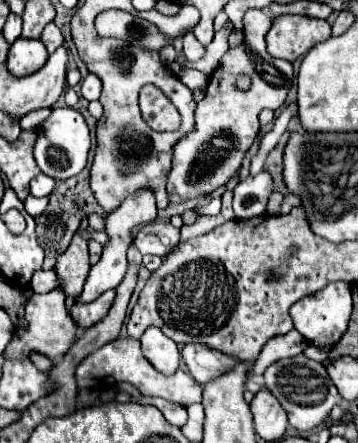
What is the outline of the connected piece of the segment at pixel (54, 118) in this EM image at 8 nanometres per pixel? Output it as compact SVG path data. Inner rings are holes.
M65 106L65 108L53 108L49 118L37 128L37 142L33 146L33 154L43 174L55 180L67 180L71 176L77 176L87 164L89 146L91 146L91 138L85 118L81 116L79 110Z

